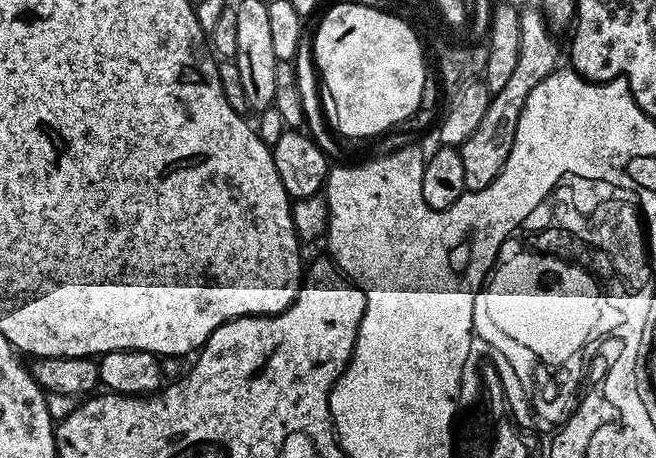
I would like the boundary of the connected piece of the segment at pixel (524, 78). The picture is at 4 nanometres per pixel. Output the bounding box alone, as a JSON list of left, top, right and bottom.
[458,7,560,192]

